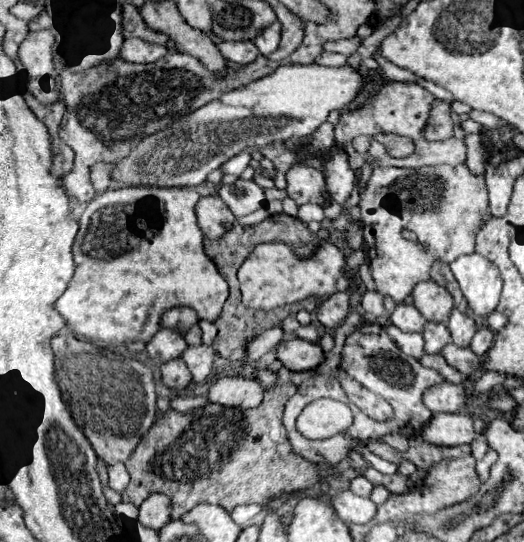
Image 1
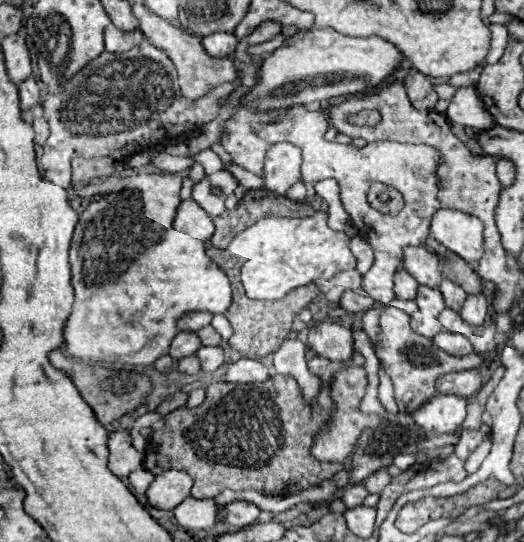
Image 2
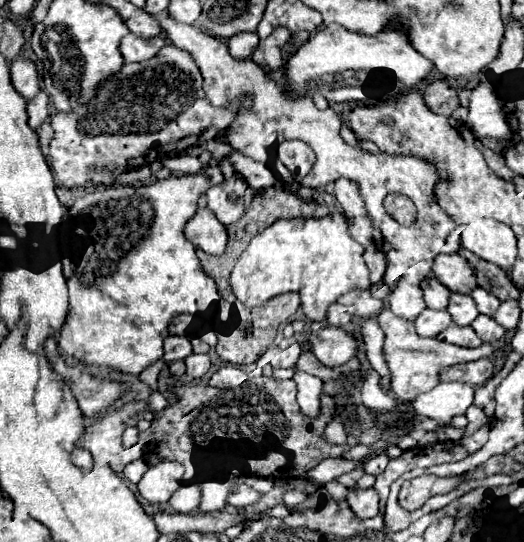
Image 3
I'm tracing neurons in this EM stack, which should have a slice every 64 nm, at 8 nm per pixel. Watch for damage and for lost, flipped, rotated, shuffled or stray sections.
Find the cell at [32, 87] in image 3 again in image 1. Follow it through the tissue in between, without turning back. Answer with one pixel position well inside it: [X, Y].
[36, 54]

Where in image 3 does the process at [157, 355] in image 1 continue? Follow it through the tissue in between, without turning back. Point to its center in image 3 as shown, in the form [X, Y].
[176, 348]

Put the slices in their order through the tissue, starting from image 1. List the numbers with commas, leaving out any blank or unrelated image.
1, 2, 3

